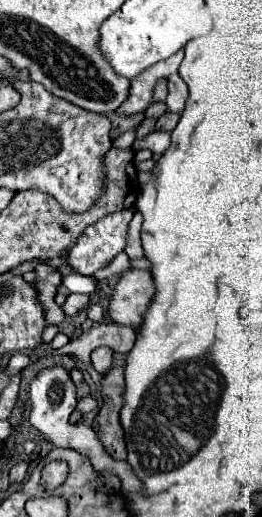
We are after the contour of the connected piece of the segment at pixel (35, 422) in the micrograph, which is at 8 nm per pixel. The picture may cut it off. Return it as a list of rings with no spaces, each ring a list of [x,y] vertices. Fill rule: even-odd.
[[[53,365],[53,367],[39,371],[29,385],[29,423],[35,429],[39,429],[53,445],[71,447],[71,449],[77,449],[79,453],[87,455],[93,461],[93,467],[97,471],[113,471],[121,479],[121,485],[127,493],[139,493],[141,481],[127,467],[129,463],[127,461],[113,461],[113,457],[109,457],[103,451],[103,445],[99,443],[97,435],[93,433],[93,429],[89,425],[71,425],[69,423],[69,415],[73,413],[75,405],[77,405],[77,387],[71,381],[69,371],[63,365]]]

